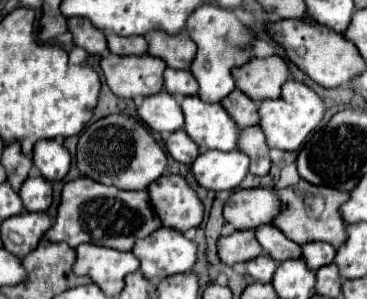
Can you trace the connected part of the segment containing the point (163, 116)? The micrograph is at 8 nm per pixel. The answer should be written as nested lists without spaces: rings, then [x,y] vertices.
[[[159,91],[155,95],[145,97],[137,107],[137,115],[151,131],[165,137],[171,135],[171,131],[181,129],[185,123],[179,101],[173,99],[167,91]]]

